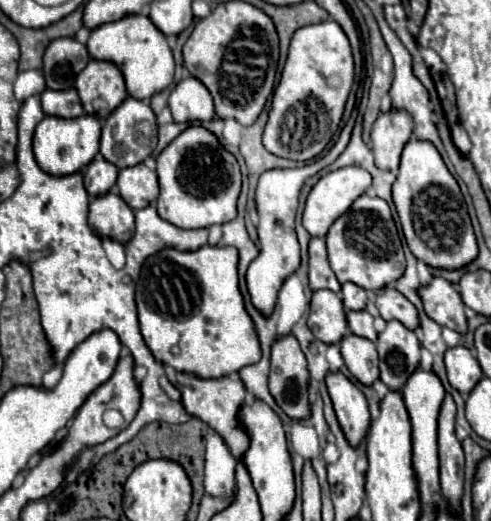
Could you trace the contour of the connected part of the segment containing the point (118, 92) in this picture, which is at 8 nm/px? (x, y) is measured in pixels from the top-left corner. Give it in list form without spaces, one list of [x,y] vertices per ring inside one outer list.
[[[90,60],[76,78],[76,90],[84,110],[94,110],[102,120],[128,94],[120,68],[106,60]]]

